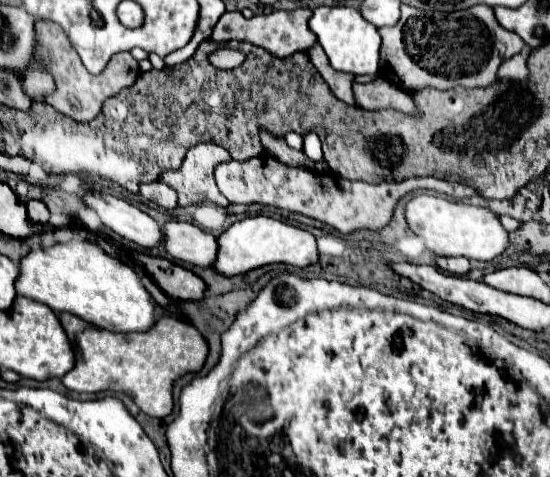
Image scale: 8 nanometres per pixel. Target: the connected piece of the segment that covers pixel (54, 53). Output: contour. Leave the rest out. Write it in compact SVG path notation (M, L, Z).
M45 20L35 22L35 34L37 34L37 58L47 68L47 72L53 76L55 86L57 86L51 94L45 96L43 102L51 104L55 110L59 110L61 114L67 114L69 118L73 118L77 122L93 120L99 114L99 110L107 98L111 98L111 96L119 94L123 88L131 86L139 76L139 62L129 52L115 54L103 74L91 76L87 72L87 68L83 66L79 54L67 40L63 28L59 28L59 24L55 24L55 22L45 22Z

